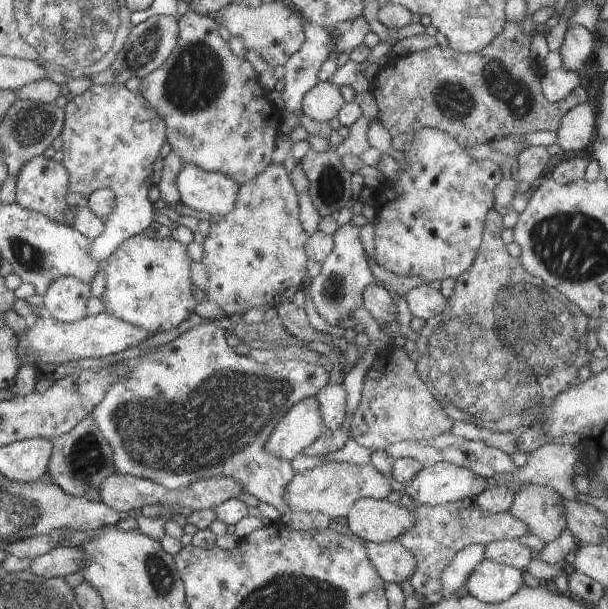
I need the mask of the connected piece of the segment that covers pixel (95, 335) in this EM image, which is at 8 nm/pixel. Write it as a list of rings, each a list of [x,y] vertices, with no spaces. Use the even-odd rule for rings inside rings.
[[[101,313],[93,317],[84,317],[75,323],[65,323],[53,319],[45,314],[36,316],[34,324],[30,324],[24,335],[17,337],[18,359],[22,363],[30,363],[37,369],[37,374],[42,374],[40,365],[64,365],[64,363],[77,362],[87,358],[108,357],[116,355],[119,351],[142,345],[153,333],[142,331],[130,323],[124,323],[112,315]]]

